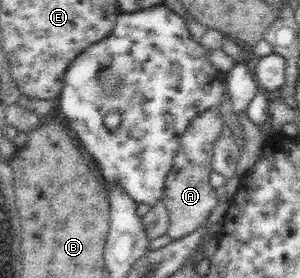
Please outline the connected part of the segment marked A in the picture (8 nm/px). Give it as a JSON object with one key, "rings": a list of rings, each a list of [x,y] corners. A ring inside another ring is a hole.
{"rings":[[[210,108],[199,116],[195,116],[181,137],[173,167],[165,180],[162,198],[170,219],[166,233],[172,240],[179,240],[204,226],[211,211],[217,207],[217,194],[210,184],[209,175],[212,170],[213,146],[217,143],[224,125],[219,108]]]}

